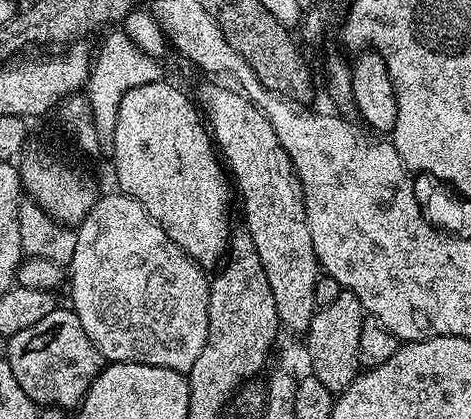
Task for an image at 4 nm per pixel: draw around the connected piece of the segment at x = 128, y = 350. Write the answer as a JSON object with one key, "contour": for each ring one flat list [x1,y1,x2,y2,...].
{"contour":[[124,193,116,194,105,196,102,194,76,228,75,257,67,268,67,288,69,287,70,293,73,294,71,310,79,317,79,321,83,325,87,337,91,337,95,349,99,349,102,360,109,363,142,363,188,373,191,365,195,365,195,360,199,357,199,352,207,341,207,305,209,304,210,280,202,267,191,257,187,257,187,253,183,253,183,249,179,249,179,245,175,245,175,241,171,241,171,237,167,237,167,233,163,233,161,226,148,215,143,209,143,205,139,205,139,201,135,201]]}

